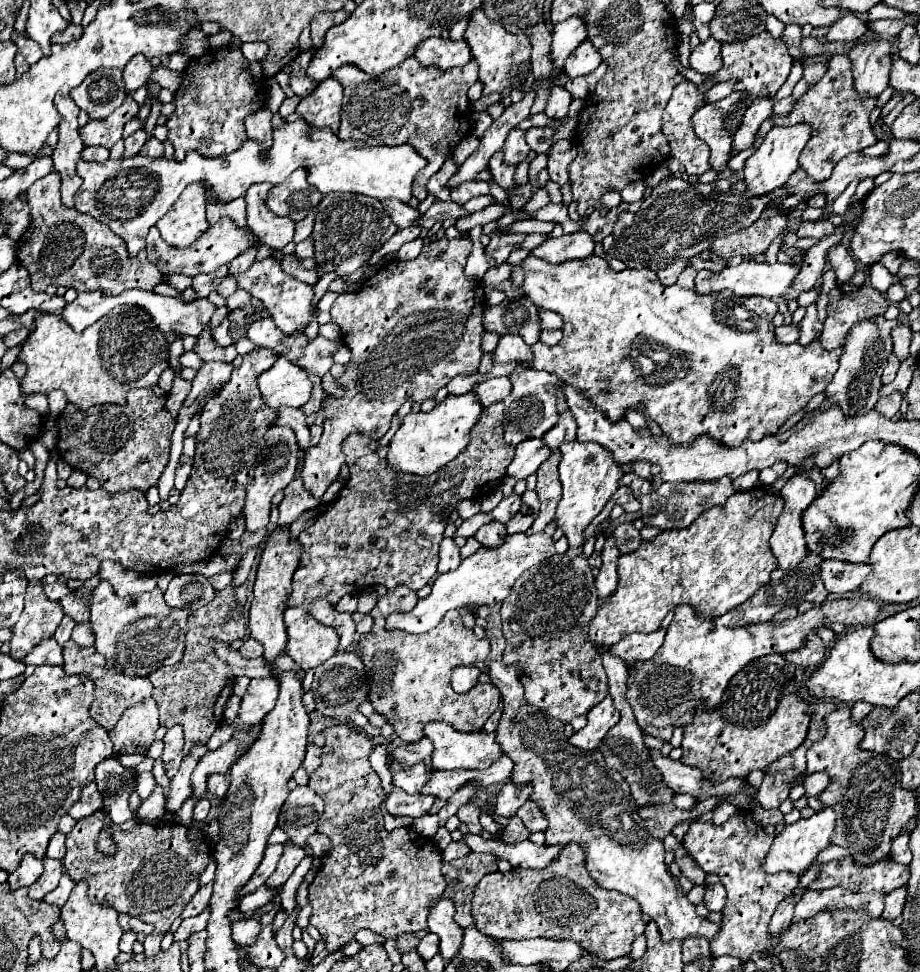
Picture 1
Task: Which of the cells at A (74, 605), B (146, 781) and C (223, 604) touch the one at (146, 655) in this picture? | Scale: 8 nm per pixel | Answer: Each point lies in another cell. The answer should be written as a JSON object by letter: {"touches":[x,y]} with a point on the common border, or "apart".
{"A":{"touches":[86,605]},"B":"apart","C":{"touches":[182,651]}}

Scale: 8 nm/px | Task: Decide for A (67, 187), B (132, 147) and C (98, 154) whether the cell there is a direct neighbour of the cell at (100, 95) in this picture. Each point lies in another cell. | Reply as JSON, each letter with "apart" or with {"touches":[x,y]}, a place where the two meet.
{"A":{"touches":[74,103]},"B":"apart","C":"apart"}

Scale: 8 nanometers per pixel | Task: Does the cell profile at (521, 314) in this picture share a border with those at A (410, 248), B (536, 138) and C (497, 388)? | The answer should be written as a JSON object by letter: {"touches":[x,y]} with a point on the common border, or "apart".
{"A":"apart","B":"apart","C":"apart"}

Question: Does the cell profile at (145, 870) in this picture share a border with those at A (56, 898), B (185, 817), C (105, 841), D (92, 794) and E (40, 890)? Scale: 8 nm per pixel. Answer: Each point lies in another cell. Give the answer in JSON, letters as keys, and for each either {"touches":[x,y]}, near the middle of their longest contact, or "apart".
{"A":{"touches":[70,878]},"B":{"touches":[178,824]},"C":{"touches":[111,839]},"D":{"touches":[89,814]},"E":{"touches":[63,866]}}

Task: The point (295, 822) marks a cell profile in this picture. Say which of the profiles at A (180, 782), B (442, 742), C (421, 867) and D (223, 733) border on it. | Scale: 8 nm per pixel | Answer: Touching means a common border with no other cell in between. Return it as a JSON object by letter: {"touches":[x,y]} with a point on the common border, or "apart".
{"A":"apart","B":"apart","C":{"touches":[323,804]},"D":"apart"}

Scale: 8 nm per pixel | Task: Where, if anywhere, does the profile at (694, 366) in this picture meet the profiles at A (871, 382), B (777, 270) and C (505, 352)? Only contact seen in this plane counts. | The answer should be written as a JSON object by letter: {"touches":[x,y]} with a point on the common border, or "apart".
{"A":{"touches":[836,370]},"B":{"touches":[734,294]},"C":{"touches":[531,354]}}

